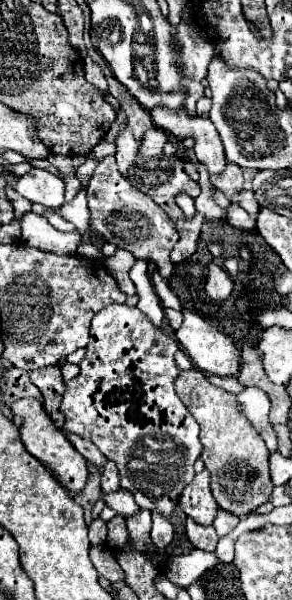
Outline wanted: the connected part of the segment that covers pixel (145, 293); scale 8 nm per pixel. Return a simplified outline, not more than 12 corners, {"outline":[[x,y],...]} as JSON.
{"outline":[[137,259],[129,271],[139,295],[137,307],[161,327],[163,313],[147,263]]}

